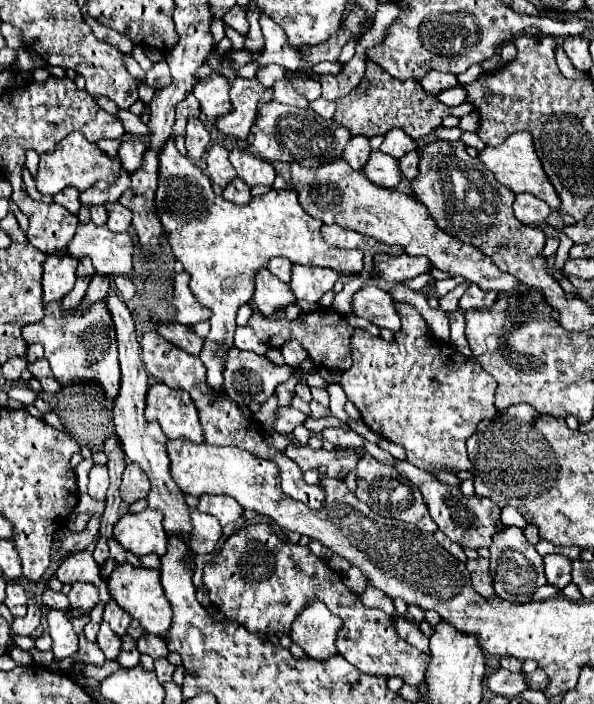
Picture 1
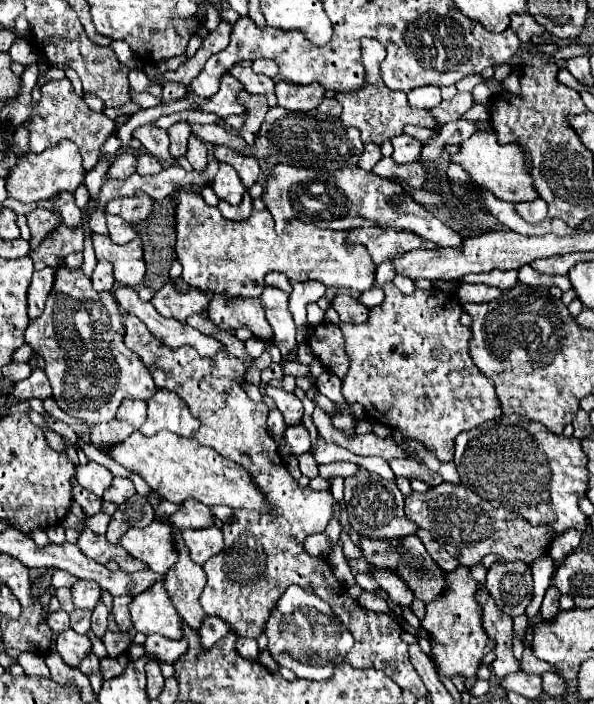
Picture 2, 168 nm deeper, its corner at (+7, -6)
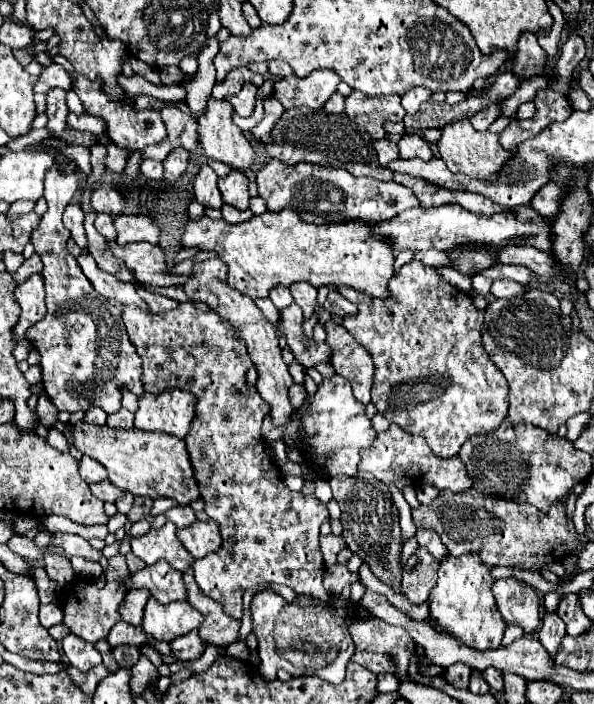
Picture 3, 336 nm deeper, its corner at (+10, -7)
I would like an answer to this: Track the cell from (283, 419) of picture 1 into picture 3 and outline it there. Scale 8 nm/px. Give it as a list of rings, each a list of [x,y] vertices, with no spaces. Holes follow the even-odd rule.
[[[299,384],[289,386],[289,402],[293,408],[299,408],[305,402],[305,398],[307,398],[307,392],[303,386],[299,386]]]

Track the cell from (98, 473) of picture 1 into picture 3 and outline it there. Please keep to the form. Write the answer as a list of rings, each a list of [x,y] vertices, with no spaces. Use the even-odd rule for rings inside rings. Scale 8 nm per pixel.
[[[83,456],[83,460],[79,462],[79,476],[87,482],[87,484],[93,484],[93,482],[103,482],[107,480],[107,470],[93,458],[89,456]]]

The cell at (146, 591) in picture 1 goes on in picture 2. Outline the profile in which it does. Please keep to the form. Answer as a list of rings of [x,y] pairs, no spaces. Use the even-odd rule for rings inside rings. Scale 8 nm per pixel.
[[[158,581],[148,591],[136,595],[130,603],[130,613],[134,621],[134,629],[144,635],[158,633],[168,639],[184,637],[182,617],[172,605],[164,585]]]

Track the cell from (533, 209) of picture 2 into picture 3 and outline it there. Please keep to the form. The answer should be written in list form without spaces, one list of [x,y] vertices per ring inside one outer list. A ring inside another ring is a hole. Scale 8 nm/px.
[[[545,184],[531,200],[531,208],[539,214],[539,216],[553,216],[557,214],[557,198],[561,196],[561,188],[551,184]]]

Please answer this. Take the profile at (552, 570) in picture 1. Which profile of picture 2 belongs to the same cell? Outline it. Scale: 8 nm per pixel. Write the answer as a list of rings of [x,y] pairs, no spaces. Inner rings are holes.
[[[550,587],[544,595],[544,601],[542,601],[542,607],[540,607],[540,615],[544,621],[552,621],[552,617],[556,617],[558,613],[558,599],[560,599],[560,591],[556,587]]]

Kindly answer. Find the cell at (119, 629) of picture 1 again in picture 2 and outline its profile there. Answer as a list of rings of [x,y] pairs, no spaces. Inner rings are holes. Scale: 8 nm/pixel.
[[[114,597],[114,617],[116,617],[116,623],[122,631],[132,629],[132,619],[128,613],[130,601],[132,601],[132,597]]]

